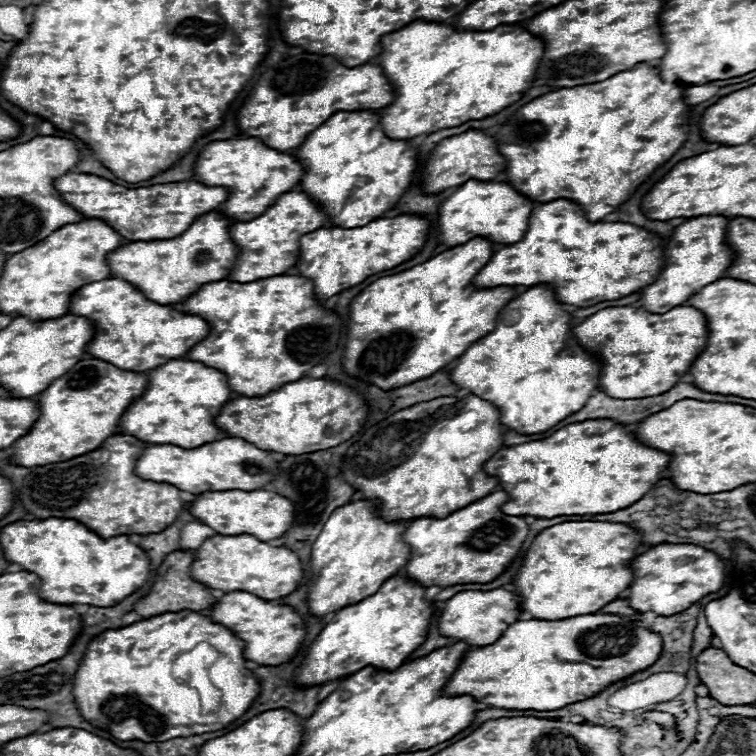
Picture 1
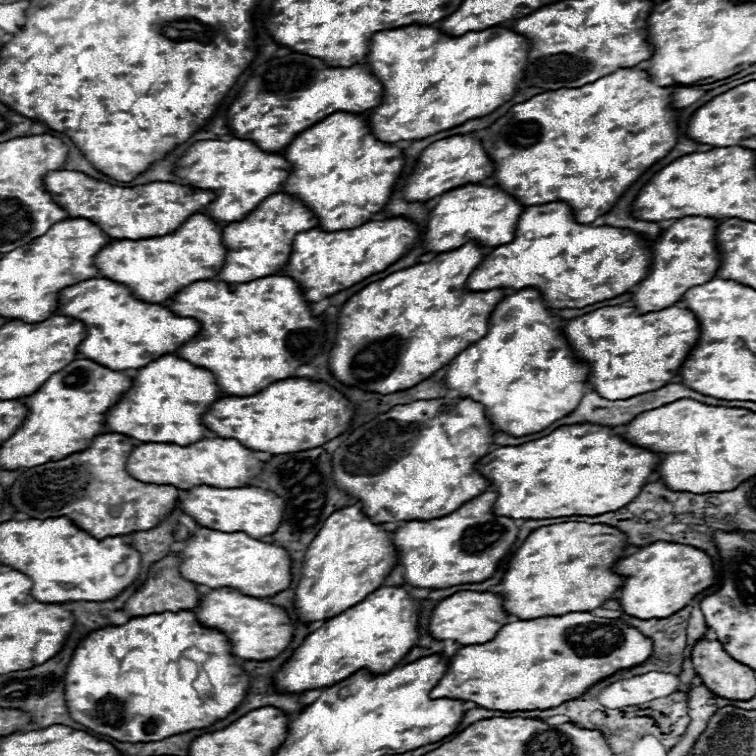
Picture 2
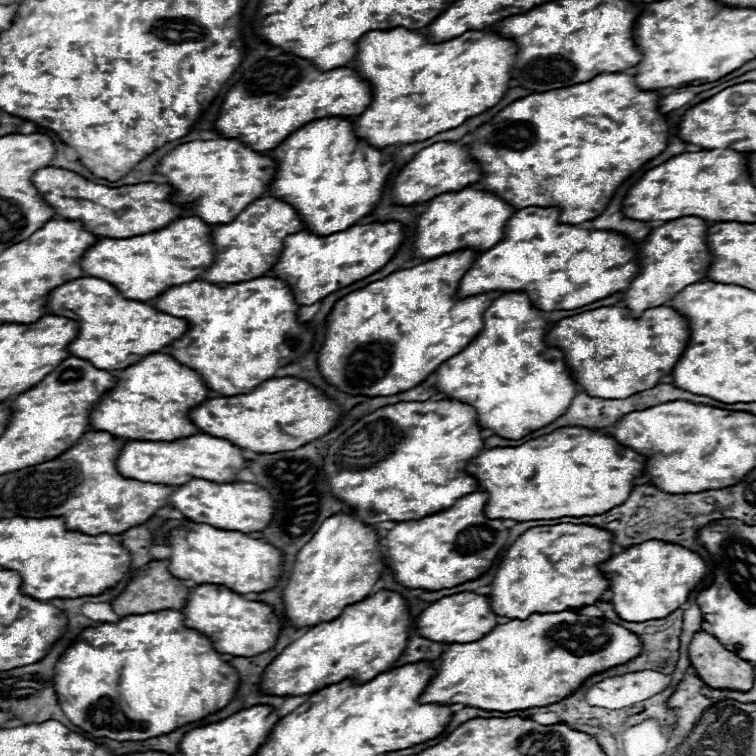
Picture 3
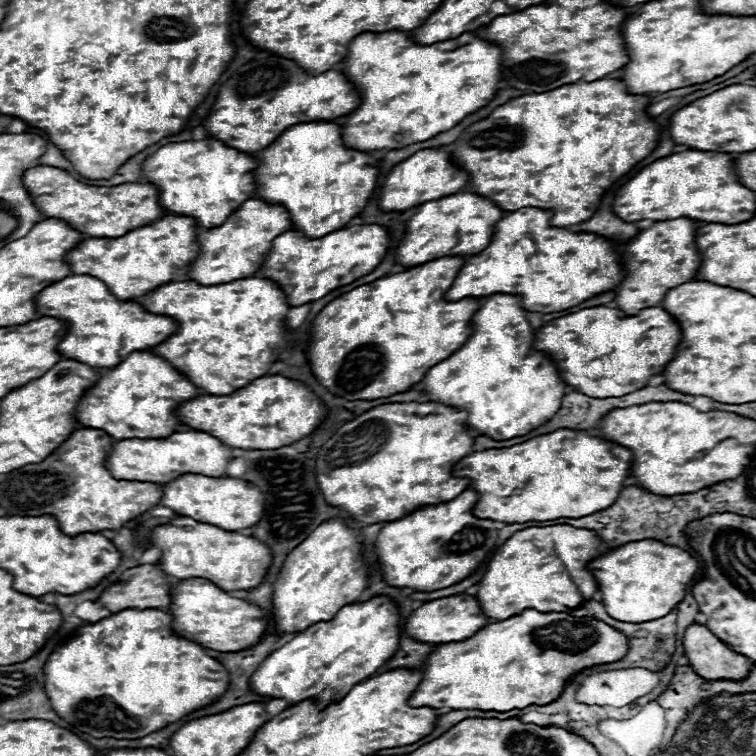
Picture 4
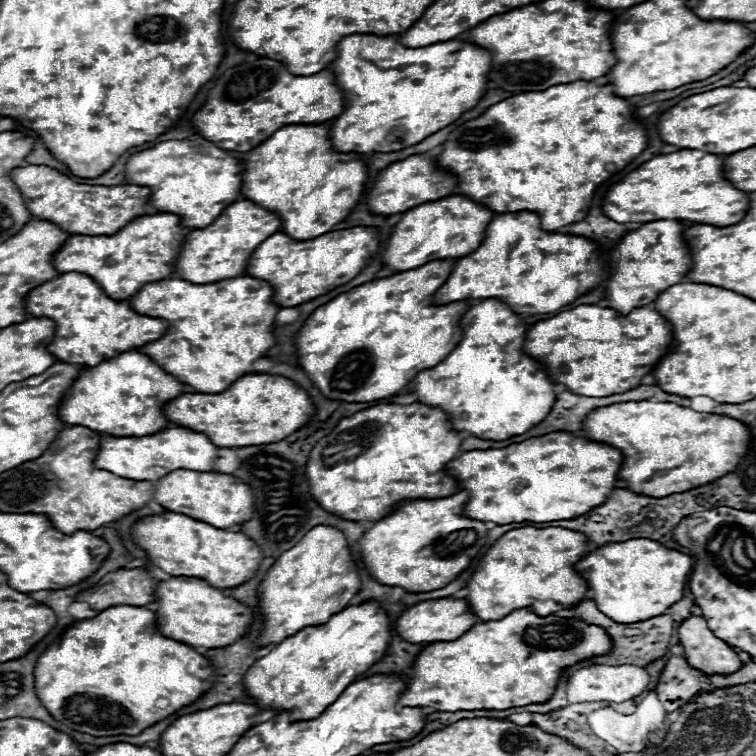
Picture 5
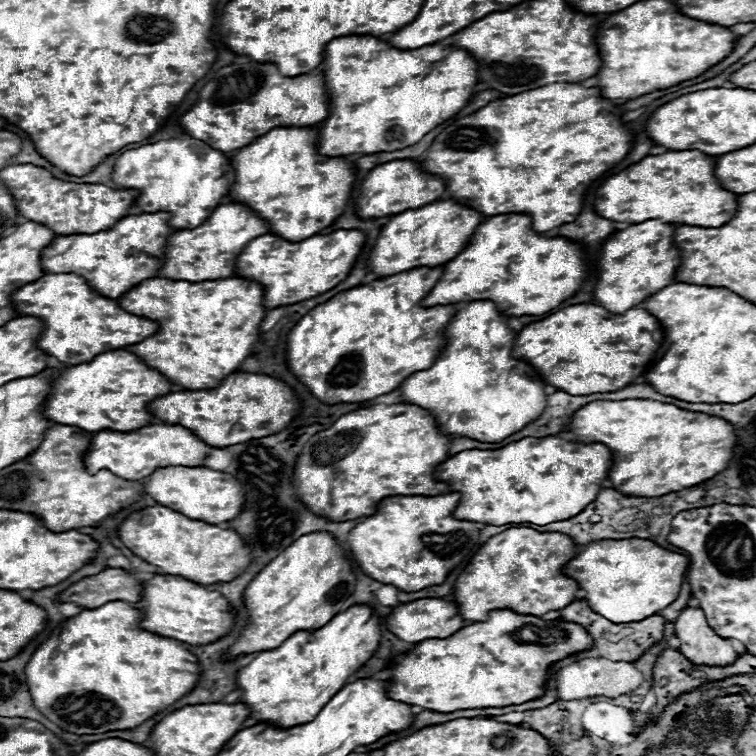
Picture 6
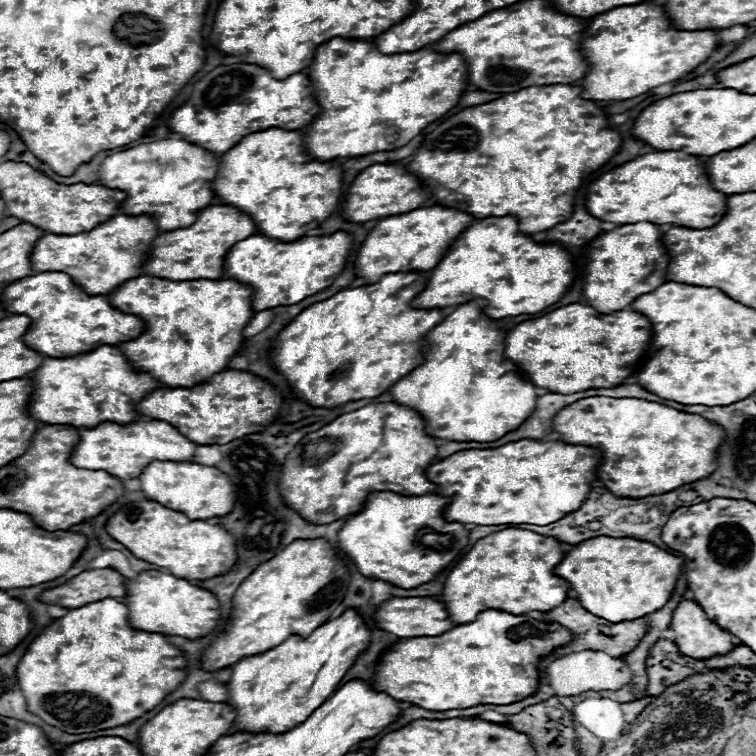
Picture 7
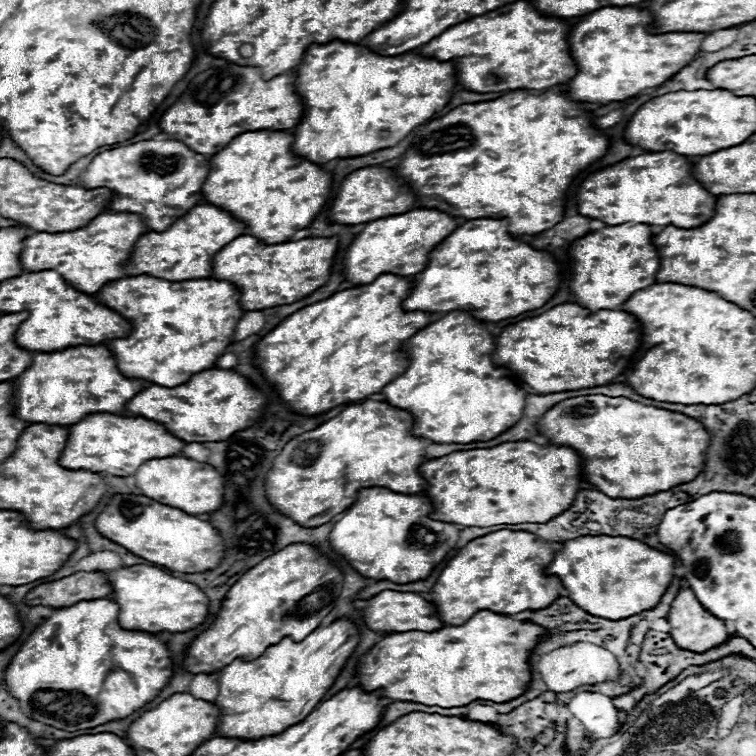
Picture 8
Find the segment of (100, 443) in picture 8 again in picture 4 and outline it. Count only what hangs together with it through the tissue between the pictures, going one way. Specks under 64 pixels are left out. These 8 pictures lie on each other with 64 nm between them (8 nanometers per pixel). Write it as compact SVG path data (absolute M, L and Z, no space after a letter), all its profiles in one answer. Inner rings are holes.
M176 432L164 440L142 440L126 438L114 442L108 458L108 468L116 478L138 480L138 482L170 482L178 474L214 474L214 478L226 476L226 468L232 462L232 448L216 440L206 432Z

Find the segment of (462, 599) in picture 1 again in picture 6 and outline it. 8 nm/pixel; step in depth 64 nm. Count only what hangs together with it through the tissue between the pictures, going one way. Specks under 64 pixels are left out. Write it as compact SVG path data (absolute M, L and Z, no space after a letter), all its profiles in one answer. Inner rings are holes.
M422 598L408 604L400 604L394 608L394 612L386 618L386 626L392 634L396 634L404 642L422 642L426 638L448 638L450 634L456 634L462 626L468 622L458 614L458 604L442 598Z

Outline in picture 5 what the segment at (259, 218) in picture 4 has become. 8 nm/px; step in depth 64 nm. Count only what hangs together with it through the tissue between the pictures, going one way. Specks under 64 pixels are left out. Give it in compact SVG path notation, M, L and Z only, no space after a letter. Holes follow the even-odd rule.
M238 200L236 204L226 208L214 224L200 230L192 230L186 236L184 250L176 264L176 274L182 276L182 280L194 284L210 284L244 276L248 260L254 254L254 250L266 238L270 238L280 230L282 230L282 220L278 218L278 214L270 214L268 210L262 210L262 206L254 206L254 202Z

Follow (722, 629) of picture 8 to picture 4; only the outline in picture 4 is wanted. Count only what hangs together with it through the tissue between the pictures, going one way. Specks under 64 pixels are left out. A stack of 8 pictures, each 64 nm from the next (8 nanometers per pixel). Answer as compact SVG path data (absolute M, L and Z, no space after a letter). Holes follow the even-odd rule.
M702 624L690 626L682 644L690 666L706 680L744 680L754 668L752 660L730 650Z

